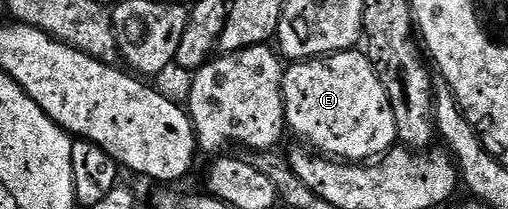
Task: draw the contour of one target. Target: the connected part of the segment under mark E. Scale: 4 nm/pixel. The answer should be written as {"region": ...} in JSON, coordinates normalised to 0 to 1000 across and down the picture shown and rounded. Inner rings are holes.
{"region":[[[695,230],[634,278],[577,292],[559,335],[553,402],[565,617],[608,679],[616,722],[677,785],[746,761],[783,679],[781,531],[772,526],[764,474],[766,416],[740,359],[722,254],[705,244]]]}

